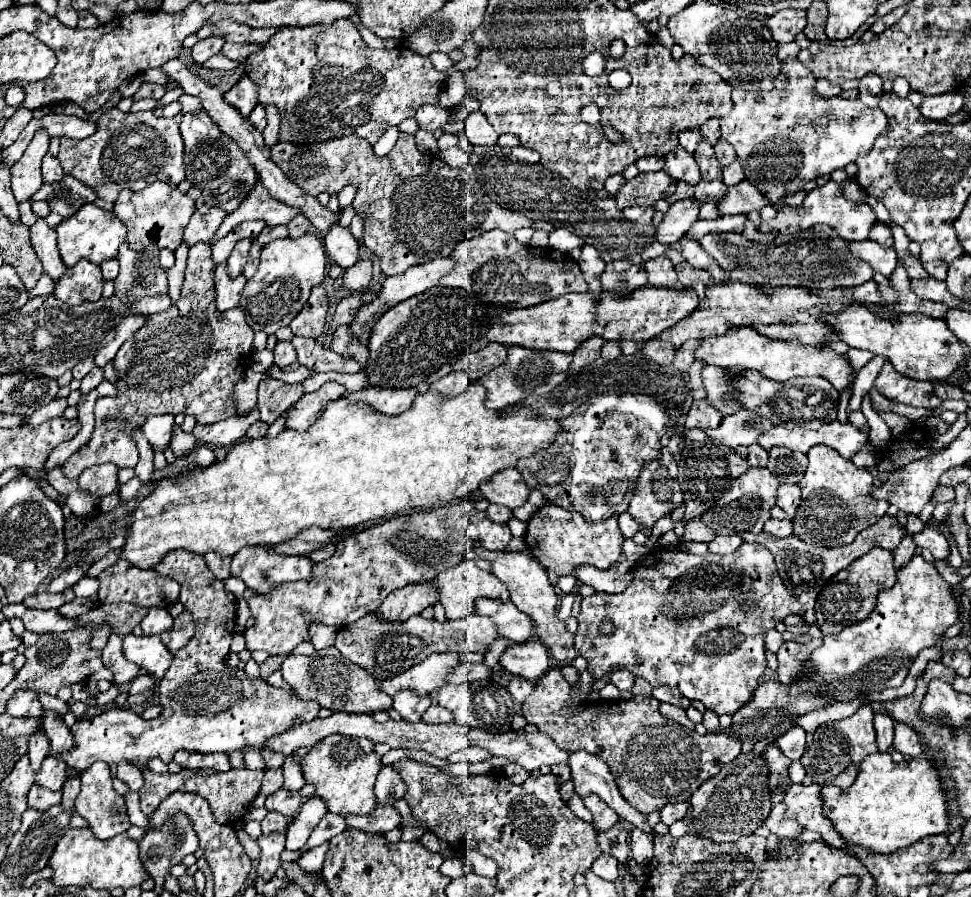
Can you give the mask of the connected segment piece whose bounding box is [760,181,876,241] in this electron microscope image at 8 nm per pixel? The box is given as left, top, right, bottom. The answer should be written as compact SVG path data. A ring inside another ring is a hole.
M828 181L824 185L818 185L814 191L810 191L804 199L804 205L798 209L782 209L778 215L770 221L764 221L760 225L762 233L772 233L772 235L796 235L800 231L810 229L814 223L826 223L830 225L838 237L844 237L848 241L864 241L868 239L870 227L876 223L876 213L866 205L866 203L854 203L844 197L844 191L838 183Z

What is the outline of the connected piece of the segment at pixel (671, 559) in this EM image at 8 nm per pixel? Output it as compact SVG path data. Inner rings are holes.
M742 543L734 557L728 557L726 561L720 559L720 563L684 551L656 549L654 565L638 565L634 569L634 579L624 593L595 592L583 597L574 647L588 661L588 671L596 679L614 669L628 669L646 679L652 687L670 685L686 699L702 701L706 709L716 715L732 715L752 699L754 689L760 685L760 677L766 671L764 635L792 613L800 613L800 603L788 593L772 553L760 543ZM602 619L614 621L614 635L604 637L598 633Z

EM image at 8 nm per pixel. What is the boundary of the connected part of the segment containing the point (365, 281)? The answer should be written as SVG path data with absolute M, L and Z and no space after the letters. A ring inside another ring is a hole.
M358 261L356 265L352 265L352 267L346 271L346 275L344 275L344 285L346 285L350 291L360 291L360 289L370 287L372 267L374 267L372 261Z

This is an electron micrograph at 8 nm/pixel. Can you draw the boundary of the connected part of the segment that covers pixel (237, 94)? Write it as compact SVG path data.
M242 77L240 83L236 83L228 93L226 93L226 101L236 107L244 117L248 117L252 113L252 109L258 105L258 95L256 95L258 87L250 81L250 77Z

